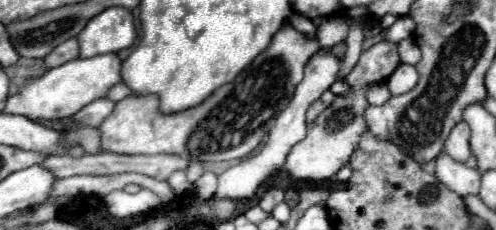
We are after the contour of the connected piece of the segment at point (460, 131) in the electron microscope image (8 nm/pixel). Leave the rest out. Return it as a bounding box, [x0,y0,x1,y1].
[445,122,471,162]

